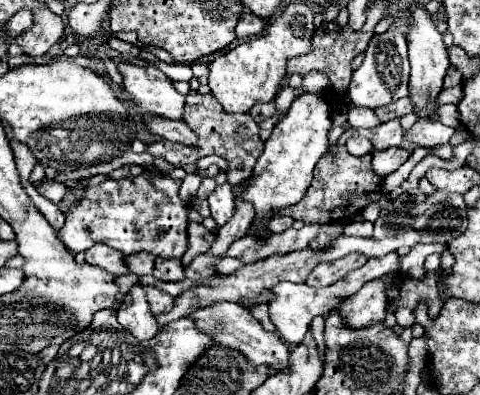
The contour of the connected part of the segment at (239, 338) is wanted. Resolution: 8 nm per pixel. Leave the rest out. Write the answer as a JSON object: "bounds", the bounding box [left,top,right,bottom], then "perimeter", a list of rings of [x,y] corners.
{"bounds":[187,301,289,371],"perimeter":[[[221,301],[221,303],[213,303],[209,307],[199,307],[193,313],[189,313],[187,319],[191,319],[197,325],[197,329],[209,333],[217,343],[241,351],[253,365],[267,365],[275,371],[283,371],[287,367],[289,347],[281,341],[281,337],[277,333],[265,331],[261,327],[261,323],[249,311],[245,311],[245,307],[239,303]]]}

